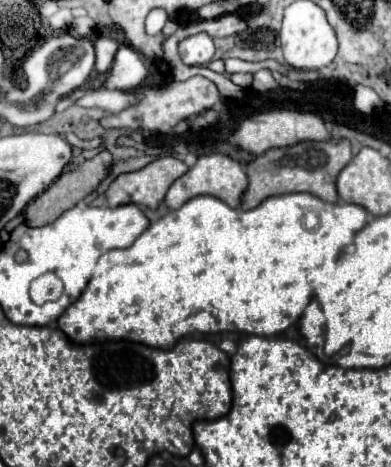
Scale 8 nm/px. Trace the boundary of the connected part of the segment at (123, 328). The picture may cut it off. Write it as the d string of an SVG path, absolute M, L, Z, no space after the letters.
M304 192L270 196L270 198L266 198L262 204L258 204L252 210L230 208L228 204L224 204L222 200L218 200L214 196L196 196L196 198L188 200L182 208L170 210L166 216L162 216L160 220L150 224L150 228L142 236L138 236L136 242L130 248L126 248L126 250L108 250L106 254L102 254L100 260L98 260L98 270L90 278L88 288L60 316L58 328L72 342L80 342L80 344L112 338L112 340L132 340L132 342L140 342L140 344L148 344L152 348L164 348L164 350L172 348L176 344L176 340L180 340L180 336L188 336L188 334L194 334L194 332L216 334L216 332L226 332L228 330L228 332L246 332L246 334L256 334L256 336L276 336L276 334L288 330L290 326L294 326L302 318L304 308L310 304L310 300L316 296L316 290L320 288L322 276L328 276L328 274L334 272L336 262L344 252L352 252L354 236L356 236L356 232L366 228L368 220L370 220L370 214L366 212L366 208L362 208L358 204L350 204L350 202L328 204L328 202L320 200L318 196L304 194Z

